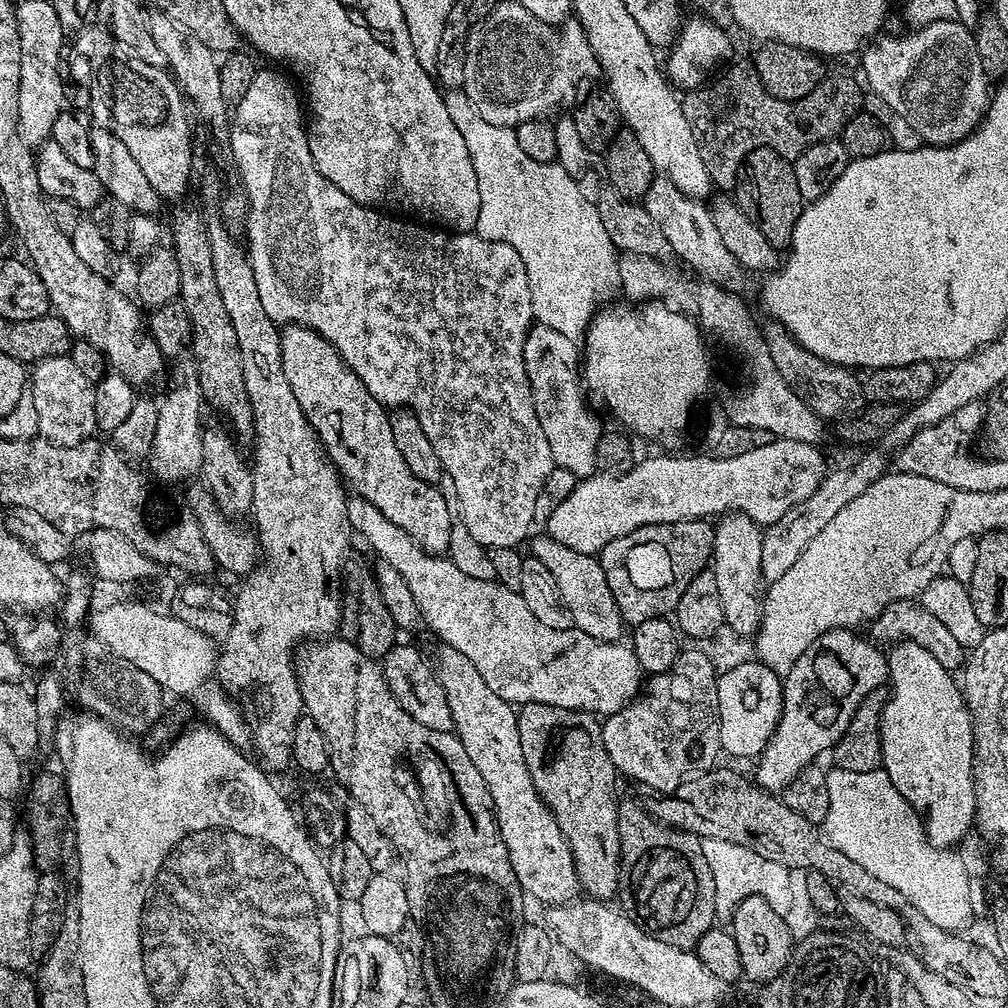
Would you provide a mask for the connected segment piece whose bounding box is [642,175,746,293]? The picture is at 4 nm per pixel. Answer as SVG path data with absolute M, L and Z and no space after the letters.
M662 175L653 179L650 190L644 195L642 201L646 214L654 218L658 230L662 230L666 242L670 242L672 256L675 259L685 260L694 271L705 281L722 286L728 292L739 293L744 284L745 269L726 250L722 238L718 235L718 229L712 221L712 213L709 205L704 200L695 200L693 196L682 194L674 182L670 182Z

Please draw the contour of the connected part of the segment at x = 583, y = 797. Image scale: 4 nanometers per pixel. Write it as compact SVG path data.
M525 704L519 709L518 742L522 742L522 754L526 770L534 782L536 792L544 800L558 822L558 830L566 838L574 858L574 870L580 879L580 887L591 899L608 902L617 895L620 883L620 839L618 838L618 773L600 733L601 721L591 712L579 712L573 708L559 708L544 704Z

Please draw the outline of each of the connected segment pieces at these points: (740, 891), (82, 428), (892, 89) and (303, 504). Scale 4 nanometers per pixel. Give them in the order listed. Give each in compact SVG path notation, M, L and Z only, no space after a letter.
M718 838L702 839L702 854L706 854L706 862L710 866L710 874L714 874L714 894L716 895L716 915L721 921L731 921L732 913L739 904L751 896L761 896L766 902L770 902L770 910L782 917L789 915L798 892L792 889L793 873L786 866L758 854L753 848L738 846L734 842L722 842Z
M71 355L36 361L30 372L30 391L38 410L38 430L43 439L58 446L74 446L93 439L97 431L94 384L78 366L74 366Z
M956 18L930 22L928 25L905 31L901 36L877 35L863 49L865 80L863 83L866 88L868 83L867 91L884 99L890 105L890 110L902 114L902 118L906 118L906 122L914 126L914 130L925 145L943 146L965 140L971 132L976 131L990 103L990 88L988 92L990 77L983 70L975 31Z
M223 219L207 221L208 237L210 238L210 256L214 258L214 280L218 282L218 292L222 294L222 303L226 305L226 314L230 314L230 322L234 325L234 334L238 334L238 350L242 350L242 378L246 382L246 394L250 398L250 410L252 411L252 426L254 437L256 436L256 461L251 461L250 467L254 478L254 502L250 513L251 519L256 519L254 531L258 537L258 548L262 553L262 563L251 574L243 577L241 586L234 592L234 603L232 606L232 625L230 634L222 641L216 657L216 667L214 676L217 681L229 693L236 694L239 688L245 688L248 696L252 699L252 704L256 707L256 720L254 716L254 756L257 761L269 773L284 772L289 767L293 767L292 747L294 746L294 726L299 722L301 716L305 715L306 709L302 702L300 693L300 683L296 677L296 666L294 663L294 653L305 642L316 642L321 638L328 638L339 629L340 626L340 597L342 595L342 573L344 561L349 555L348 543L354 539L354 531L347 517L347 504L349 497L344 494L345 485L342 483L340 474L336 471L331 460L328 459L321 443L320 438L312 428L312 423L306 418L302 406L298 406L298 398L294 398L294 390L290 390L290 382L286 382L286 370L282 370L282 346L280 345L281 329L266 314L266 309L262 307L262 298L258 298L258 282L254 282L254 270L249 253L245 245L240 244L228 233L229 225Z

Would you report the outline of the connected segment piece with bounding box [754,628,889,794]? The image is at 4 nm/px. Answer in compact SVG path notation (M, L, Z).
M832 628L829 632L824 632L806 649L802 658L794 662L788 675L783 677L784 701L781 706L781 718L776 732L758 757L760 765L756 768L756 776L754 775L755 783L759 784L765 792L783 793L792 779L815 761L812 759L819 752L827 753L835 748L846 726L850 726L850 718L854 718L854 710L858 710L861 702L883 685L880 684L883 680L885 683L889 679L887 655L883 651L880 653L875 643L866 638L863 640L862 637L855 636L856 634L851 628Z

